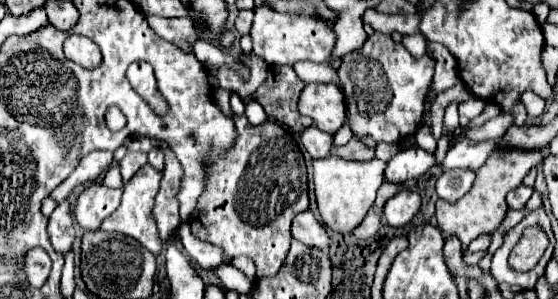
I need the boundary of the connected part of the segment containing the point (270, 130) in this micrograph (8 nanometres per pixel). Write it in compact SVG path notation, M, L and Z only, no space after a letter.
M232 116L238 128L238 142L232 150L220 156L210 170L206 190L198 198L198 204L190 216L190 230L196 238L222 246L228 259L236 256L250 256L258 268L258 278L274 274L280 270L288 248L290 248L290 224L298 212L308 210L308 184L306 184L306 164L302 152L290 132L276 122L268 120L260 126L252 126L246 116Z

